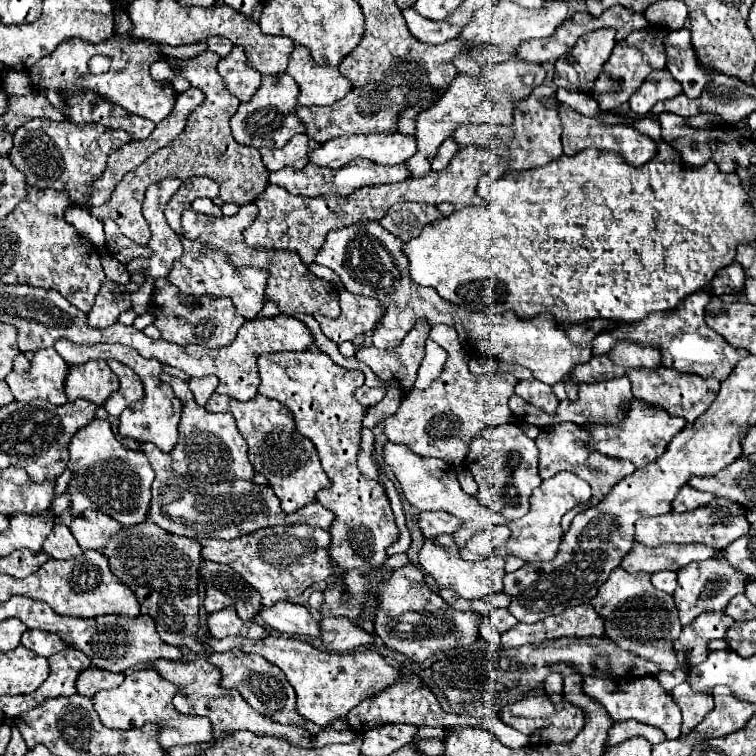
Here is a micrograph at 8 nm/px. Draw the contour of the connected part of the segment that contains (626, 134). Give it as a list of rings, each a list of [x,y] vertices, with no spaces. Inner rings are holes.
[[[615,125],[611,129],[613,129],[613,137],[617,137],[619,141],[619,155],[629,165],[641,167],[643,163],[651,161],[657,155],[657,143],[651,137],[641,135],[633,127],[625,127],[625,125]]]

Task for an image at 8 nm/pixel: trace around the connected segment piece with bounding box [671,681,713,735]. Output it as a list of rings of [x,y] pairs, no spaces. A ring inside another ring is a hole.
[[[687,681],[675,687],[675,693],[671,693],[671,699],[675,699],[677,707],[683,713],[683,727],[681,733],[687,735],[697,723],[703,721],[703,715],[707,715],[713,709],[713,697],[705,693],[695,693]]]

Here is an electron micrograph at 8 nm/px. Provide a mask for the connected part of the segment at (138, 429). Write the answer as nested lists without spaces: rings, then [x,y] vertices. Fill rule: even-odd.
[[[59,339],[59,343],[55,343],[53,347],[69,365],[81,365],[81,363],[87,363],[91,359],[105,359],[105,361],[107,359],[117,359],[121,363],[127,363],[141,377],[141,381],[145,385],[145,397],[141,401],[133,403],[127,411],[121,413],[121,417],[119,417],[119,435],[121,437],[133,437],[133,439],[139,439],[139,441],[151,441],[165,453],[169,453],[173,449],[173,445],[177,443],[181,403],[173,395],[173,389],[167,383],[161,383],[161,379],[159,379],[159,375],[163,373],[163,363],[159,363],[157,359],[143,359],[135,349],[123,347],[123,345],[101,345],[99,343],[99,345],[79,347],[79,345],[71,343],[69,339]]]

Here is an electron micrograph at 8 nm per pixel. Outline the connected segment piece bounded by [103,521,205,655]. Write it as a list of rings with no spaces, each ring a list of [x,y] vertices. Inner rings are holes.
[[[151,521],[123,527],[119,535],[107,541],[105,557],[113,573],[125,583],[139,599],[141,613],[153,617],[161,639],[169,645],[185,645],[203,655],[205,649],[197,639],[199,631],[199,561],[201,545],[195,539],[169,535]]]

